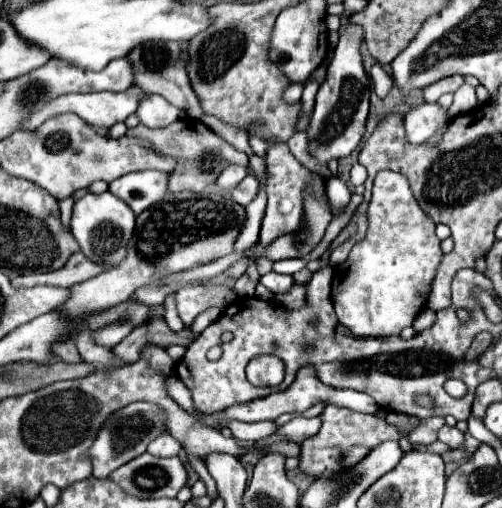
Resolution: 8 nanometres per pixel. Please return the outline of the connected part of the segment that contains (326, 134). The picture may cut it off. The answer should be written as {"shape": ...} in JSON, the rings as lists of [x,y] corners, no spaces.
{"shape":[[[352,23],[348,27],[350,31],[338,41],[338,47],[334,49],[334,59],[328,65],[326,81],[320,85],[314,111],[306,127],[306,135],[310,137],[310,155],[314,155],[314,159],[318,159],[318,163],[322,165],[328,165],[332,159],[348,157],[362,141],[366,129],[370,81],[360,57],[362,27],[356,27]]]}

